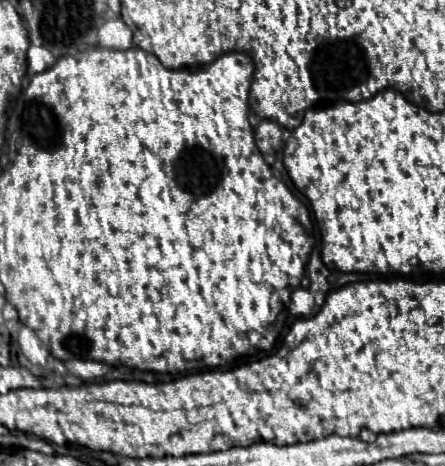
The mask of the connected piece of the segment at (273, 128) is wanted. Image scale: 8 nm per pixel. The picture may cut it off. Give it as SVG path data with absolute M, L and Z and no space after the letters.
M262 120L254 130L254 138L262 154L276 154L282 148L282 128L272 120Z

